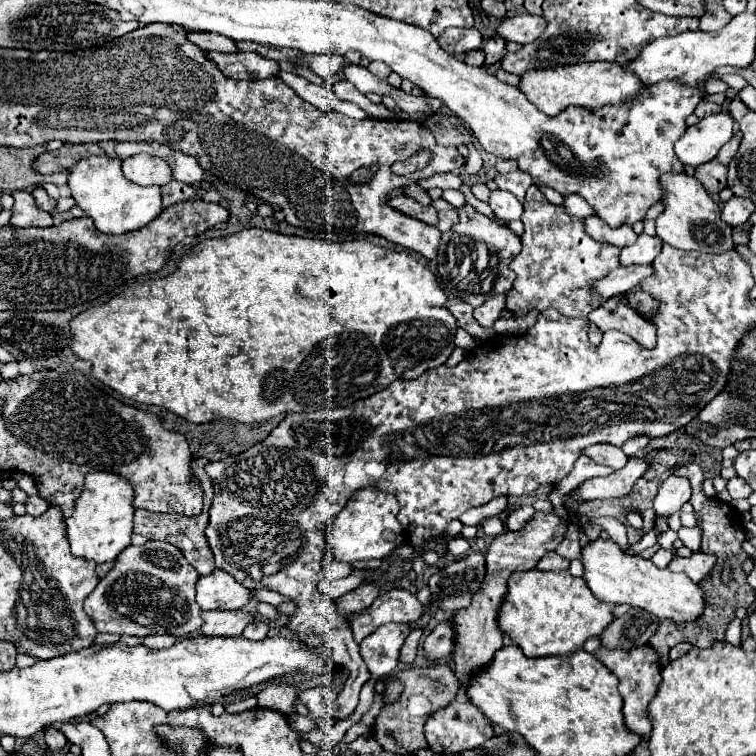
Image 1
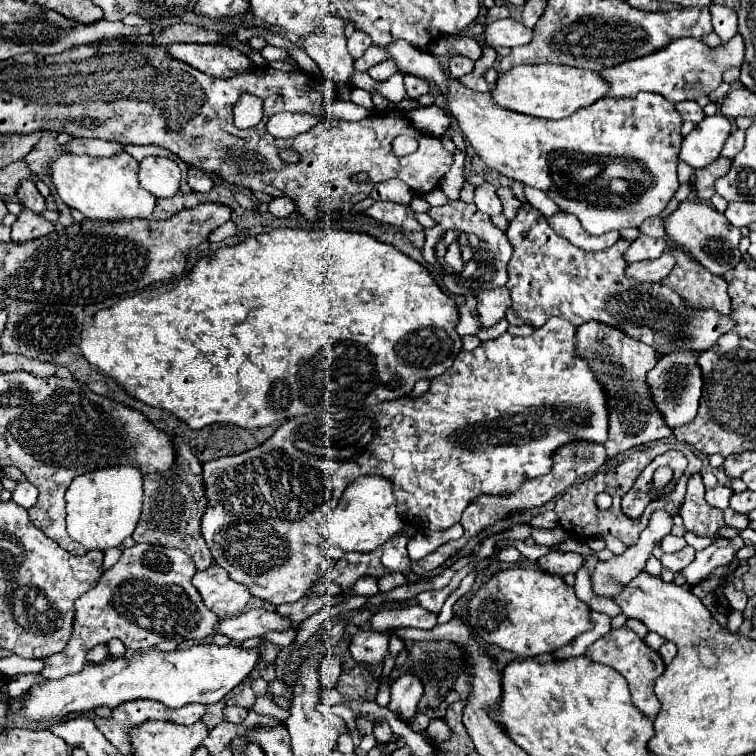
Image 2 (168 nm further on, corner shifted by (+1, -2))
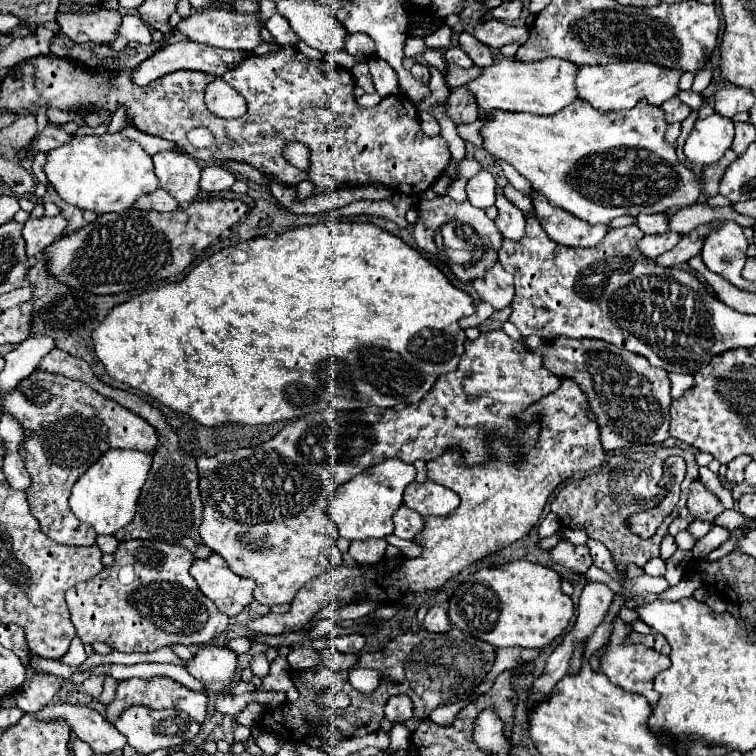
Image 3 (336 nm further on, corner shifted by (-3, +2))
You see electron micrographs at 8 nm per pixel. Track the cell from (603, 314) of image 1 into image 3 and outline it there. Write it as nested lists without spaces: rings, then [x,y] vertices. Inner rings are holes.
[[[557,337],[549,347],[543,347],[543,365],[557,377],[569,377],[581,387],[597,415],[605,451],[663,443],[669,437],[669,377],[667,371],[651,367],[645,357],[619,351],[601,339]]]

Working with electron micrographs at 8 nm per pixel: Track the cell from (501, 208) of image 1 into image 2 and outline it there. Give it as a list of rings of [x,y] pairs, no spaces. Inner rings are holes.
[[[485,183],[481,187],[477,187],[475,191],[475,205],[487,213],[487,215],[501,215],[503,213],[503,203],[499,201],[497,193],[495,193],[495,187],[491,183]]]

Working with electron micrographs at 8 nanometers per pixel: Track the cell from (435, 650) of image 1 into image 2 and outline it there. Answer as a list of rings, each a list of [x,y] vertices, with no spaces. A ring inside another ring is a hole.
[[[405,673],[391,685],[391,701],[387,709],[391,709],[399,719],[409,719],[415,715],[421,697],[423,697],[423,683],[413,673]]]

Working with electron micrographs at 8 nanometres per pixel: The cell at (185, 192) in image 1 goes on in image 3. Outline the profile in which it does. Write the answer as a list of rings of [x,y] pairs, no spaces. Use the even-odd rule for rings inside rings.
[[[157,189],[155,193],[149,193],[147,197],[139,197],[139,201],[135,201],[135,207],[143,209],[143,211],[169,213],[169,211],[175,211],[179,207],[179,203],[175,203],[175,199],[167,191]]]

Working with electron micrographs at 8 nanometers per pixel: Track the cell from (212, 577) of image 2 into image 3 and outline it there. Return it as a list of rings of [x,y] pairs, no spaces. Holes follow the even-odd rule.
[[[215,553],[207,559],[195,559],[189,573],[199,589],[229,617],[239,615],[253,601],[255,581],[235,575]]]

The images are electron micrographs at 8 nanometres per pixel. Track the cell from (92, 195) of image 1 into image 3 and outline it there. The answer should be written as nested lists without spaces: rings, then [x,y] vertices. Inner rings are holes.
[[[105,133],[101,137],[73,135],[69,143],[47,153],[43,171],[65,203],[95,213],[125,211],[133,207],[139,195],[153,193],[159,187],[151,155],[121,133]]]

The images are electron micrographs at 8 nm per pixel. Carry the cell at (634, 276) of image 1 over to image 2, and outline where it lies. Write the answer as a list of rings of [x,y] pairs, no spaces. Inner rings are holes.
[[[663,253],[661,257],[651,261],[639,261],[639,263],[627,265],[627,277],[643,281],[643,283],[657,283],[673,269],[673,265],[675,265],[675,259]]]

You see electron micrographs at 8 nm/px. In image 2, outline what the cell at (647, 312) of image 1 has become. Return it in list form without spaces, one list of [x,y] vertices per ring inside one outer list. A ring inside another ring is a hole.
[[[523,203],[507,229],[507,237],[513,245],[513,257],[507,263],[509,281],[505,287],[511,291],[513,305],[505,319],[511,325],[531,323],[541,327],[549,317],[561,317],[573,325],[583,325],[585,321],[595,319],[615,325],[629,337],[651,345],[659,357],[673,349],[705,351],[735,325],[731,317],[723,317],[711,309],[689,309],[677,293],[659,283],[627,279],[623,253],[631,243],[625,239],[619,239],[605,251],[583,251],[571,245],[565,237],[559,237],[555,229],[551,229],[547,217],[535,211],[531,203]]]

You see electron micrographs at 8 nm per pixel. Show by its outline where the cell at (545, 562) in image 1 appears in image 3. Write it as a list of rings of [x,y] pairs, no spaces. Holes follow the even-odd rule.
[[[559,541],[551,549],[551,557],[555,563],[559,563],[575,573],[587,573],[587,569],[593,563],[587,545],[573,545],[569,541]]]

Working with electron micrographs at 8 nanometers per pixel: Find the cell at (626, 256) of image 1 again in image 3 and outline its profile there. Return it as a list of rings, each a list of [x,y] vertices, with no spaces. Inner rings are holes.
[[[667,231],[667,233],[661,233],[661,235],[645,235],[641,241],[639,241],[639,251],[645,255],[645,257],[659,257],[663,255],[665,251],[669,251],[671,247],[675,247],[679,243],[681,235],[675,233],[675,231]]]

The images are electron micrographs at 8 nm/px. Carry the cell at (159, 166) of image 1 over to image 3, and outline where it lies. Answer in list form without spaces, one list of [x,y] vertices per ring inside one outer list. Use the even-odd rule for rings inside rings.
[[[161,151],[153,155],[153,163],[159,185],[173,195],[177,203],[191,203],[197,197],[201,191],[201,167],[193,157],[177,151]]]

